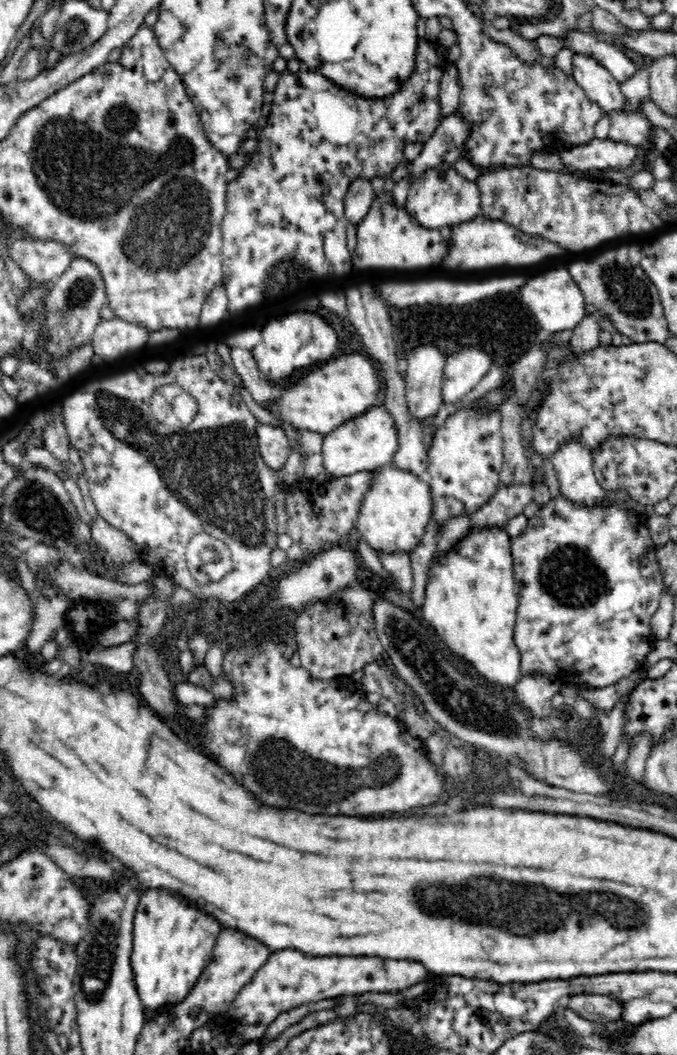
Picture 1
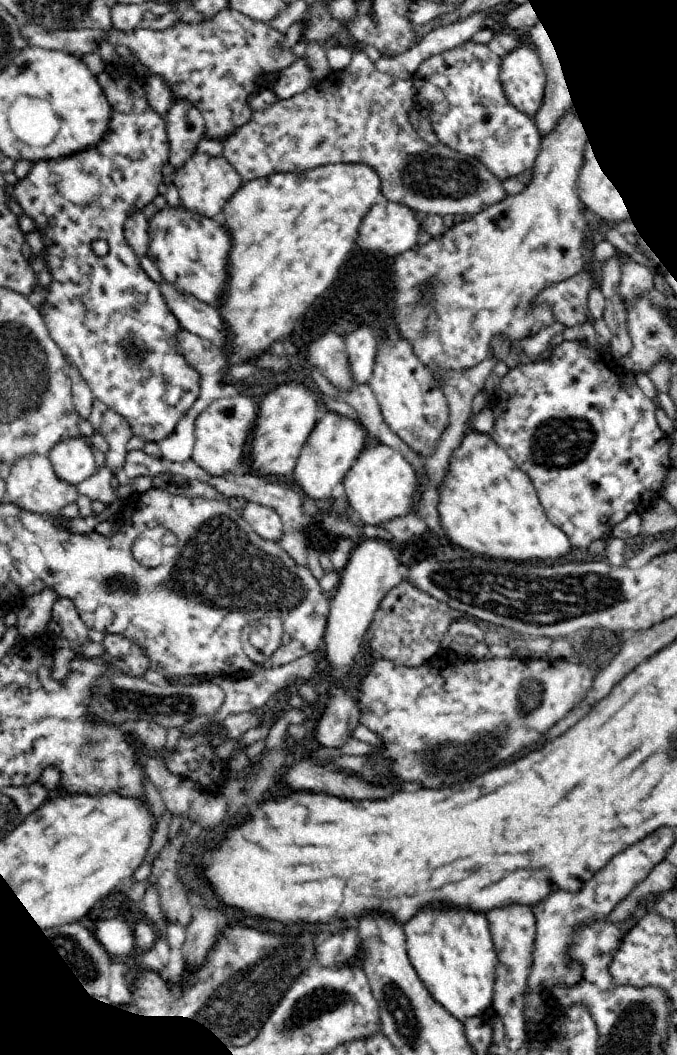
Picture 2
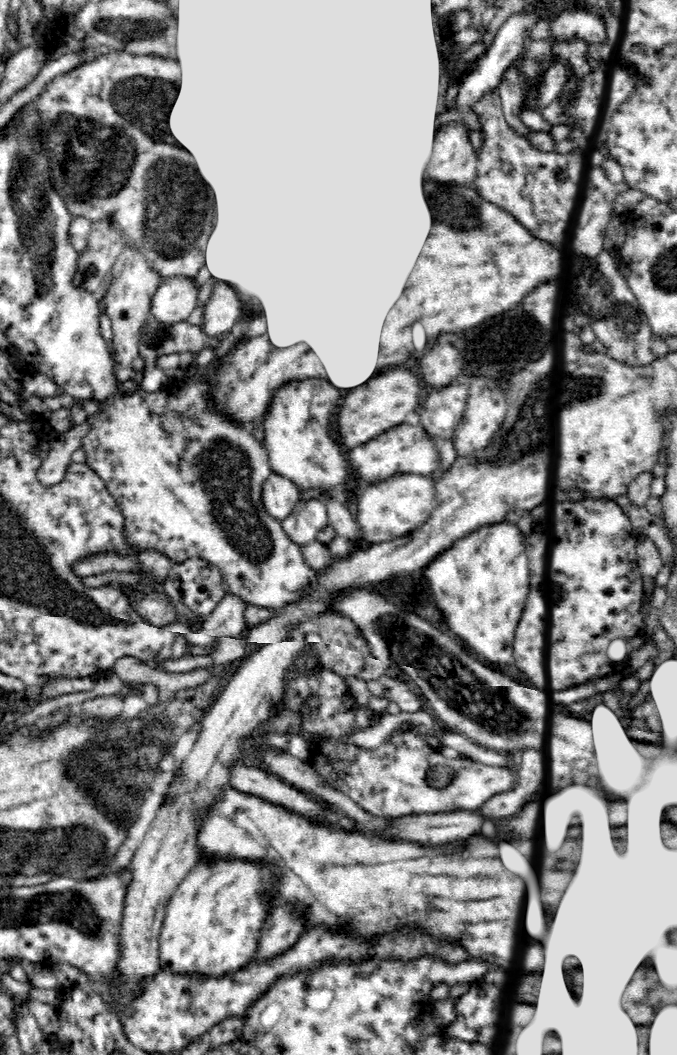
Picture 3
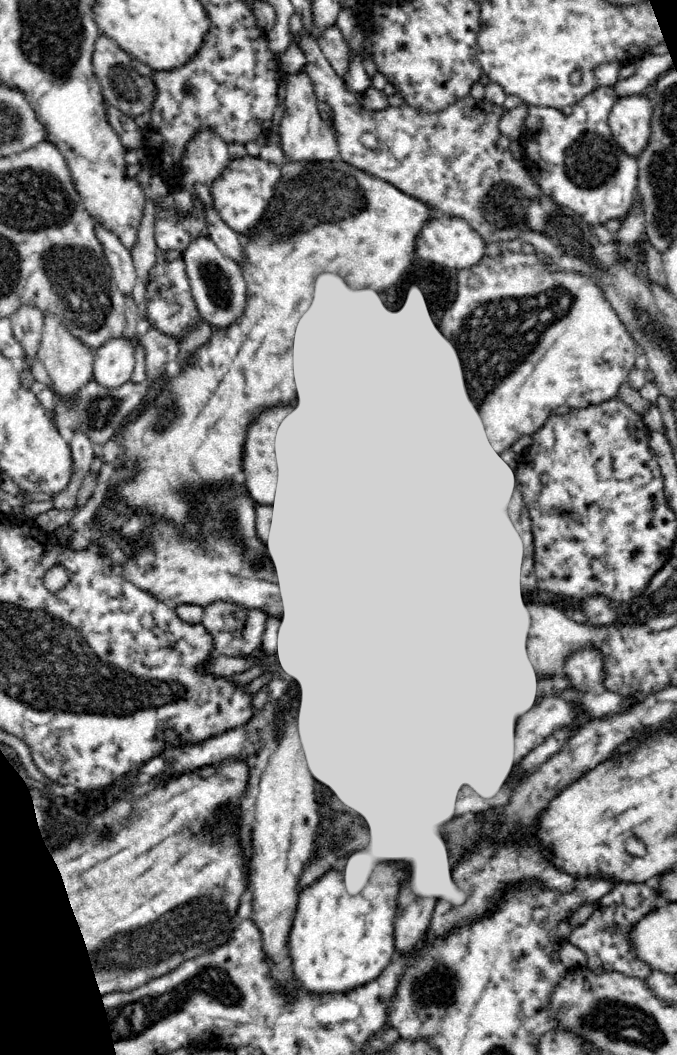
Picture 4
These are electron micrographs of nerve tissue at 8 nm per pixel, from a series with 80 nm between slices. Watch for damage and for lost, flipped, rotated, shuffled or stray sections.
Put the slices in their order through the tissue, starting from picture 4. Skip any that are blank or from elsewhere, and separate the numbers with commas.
4, 3, 2, 1

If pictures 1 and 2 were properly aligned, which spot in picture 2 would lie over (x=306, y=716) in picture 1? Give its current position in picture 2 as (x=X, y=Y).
(x=429, y=702)

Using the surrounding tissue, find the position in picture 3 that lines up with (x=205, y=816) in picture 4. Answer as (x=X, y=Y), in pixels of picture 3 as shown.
(x=127, y=753)

